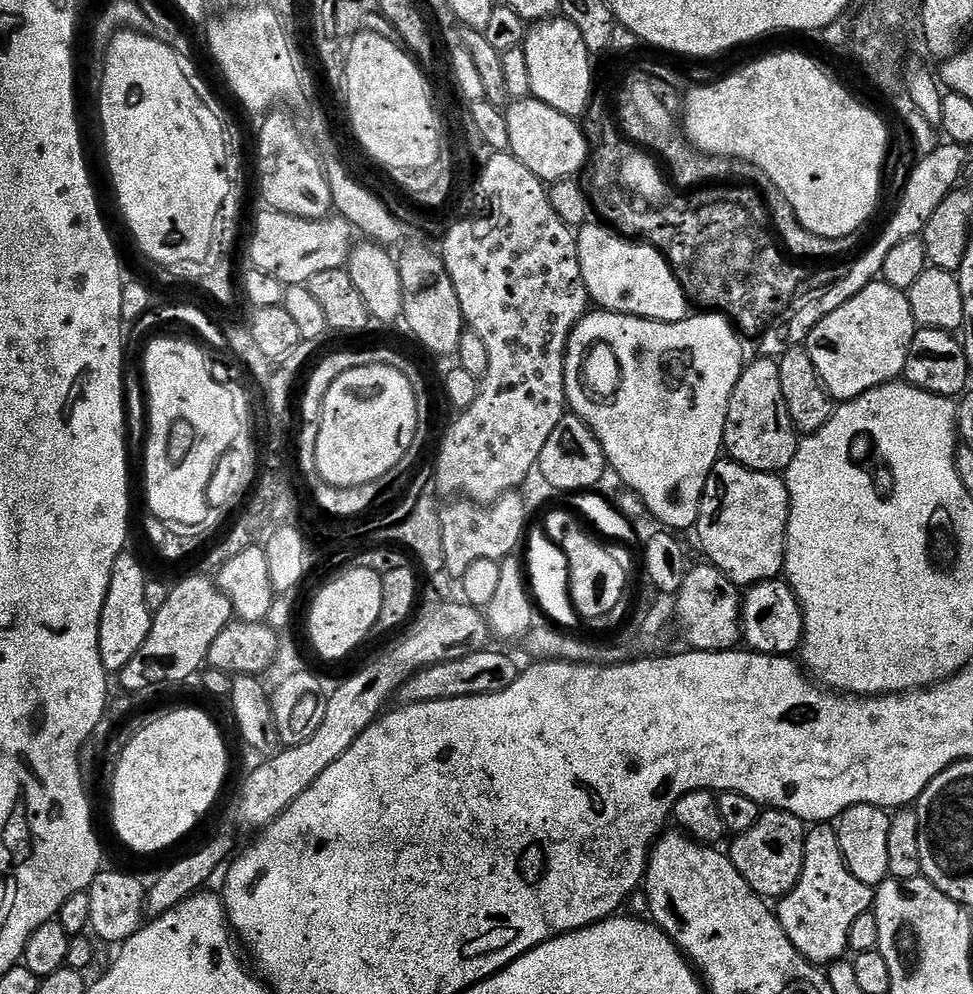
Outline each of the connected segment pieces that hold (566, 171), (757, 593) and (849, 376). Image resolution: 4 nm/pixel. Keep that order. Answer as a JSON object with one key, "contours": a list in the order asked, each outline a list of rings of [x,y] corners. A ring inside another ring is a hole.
{"contours":[[[[535,98],[509,103],[504,117],[510,134],[510,152],[515,163],[526,166],[539,180],[555,182],[585,171],[588,140],[583,127],[573,117],[562,114]],[[580,172],[580,173],[576,173]]],[[[780,578],[758,582],[743,593],[740,626],[743,643],[751,651],[767,656],[791,657],[799,649],[804,638],[804,615],[800,603],[792,589]]],[[[878,279],[866,286],[862,294],[854,294],[846,306],[838,306],[834,314],[826,314],[814,326],[806,347],[828,395],[833,401],[843,402],[903,377],[906,354],[917,327],[907,292],[899,292]]]]}

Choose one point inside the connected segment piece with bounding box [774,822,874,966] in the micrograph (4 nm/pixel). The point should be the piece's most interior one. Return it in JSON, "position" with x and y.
{"position":[817,915]}

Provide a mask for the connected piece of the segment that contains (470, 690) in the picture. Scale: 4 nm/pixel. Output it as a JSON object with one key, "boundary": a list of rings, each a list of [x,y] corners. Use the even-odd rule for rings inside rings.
{"boundary":[[[485,650],[463,656],[450,662],[438,662],[421,672],[415,672],[400,688],[398,693],[401,701],[409,704],[421,704],[431,700],[449,700],[450,698],[466,698],[482,694],[498,694],[506,690],[517,678],[518,667],[504,652]]]}

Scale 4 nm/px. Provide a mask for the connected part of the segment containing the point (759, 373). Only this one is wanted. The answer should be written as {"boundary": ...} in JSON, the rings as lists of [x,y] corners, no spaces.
{"boundary":[[[756,358],[745,367],[726,410],[724,452],[750,470],[784,474],[794,462],[798,433],[784,408],[779,369],[779,363],[772,358]]]}

